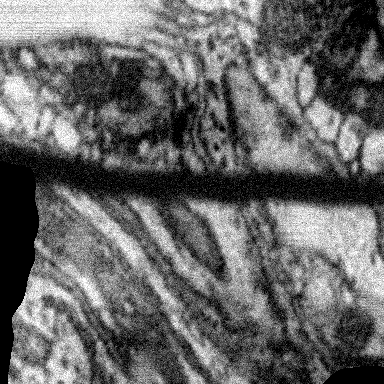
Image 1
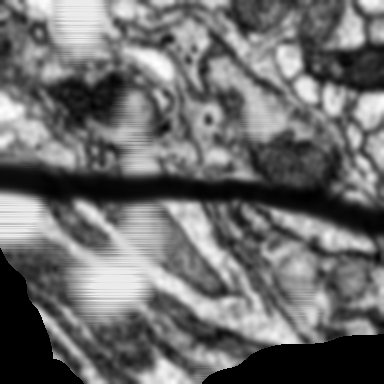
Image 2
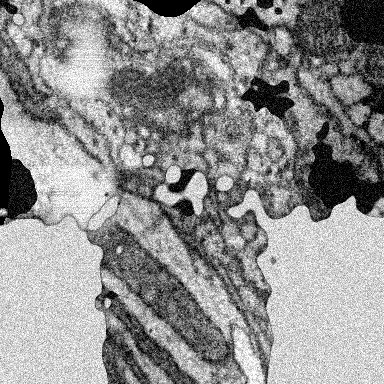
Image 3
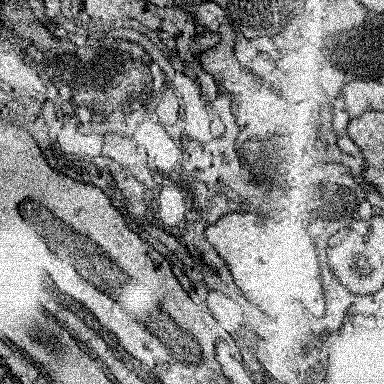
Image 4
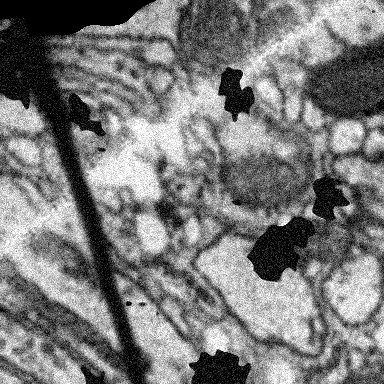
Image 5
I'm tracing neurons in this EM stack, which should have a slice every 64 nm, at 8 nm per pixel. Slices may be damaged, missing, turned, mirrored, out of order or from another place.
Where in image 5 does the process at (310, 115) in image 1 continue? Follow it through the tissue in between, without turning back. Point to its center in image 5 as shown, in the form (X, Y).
(266, 90)

